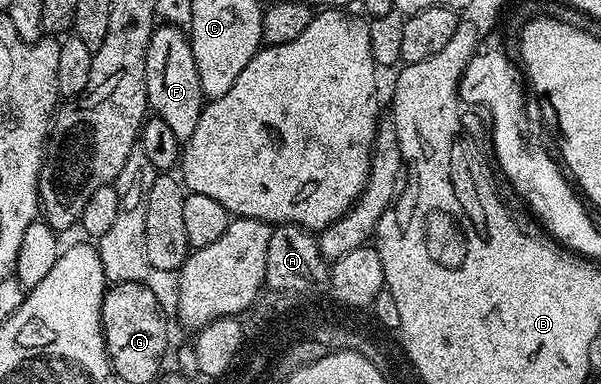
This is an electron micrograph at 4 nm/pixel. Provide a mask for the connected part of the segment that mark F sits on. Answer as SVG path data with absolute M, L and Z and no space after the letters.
M155 26L146 54L146 102L149 110L172 129L178 140L188 140L192 133L196 133L196 125L200 125L204 96L190 40L183 28Z

